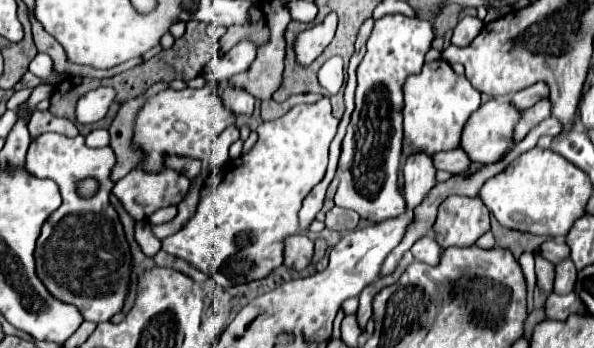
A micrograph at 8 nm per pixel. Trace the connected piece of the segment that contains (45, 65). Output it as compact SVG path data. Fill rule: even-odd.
M36 54L36 58L30 62L30 72L38 74L46 84L54 84L62 78L62 74L54 74L52 70L52 60L48 54Z

